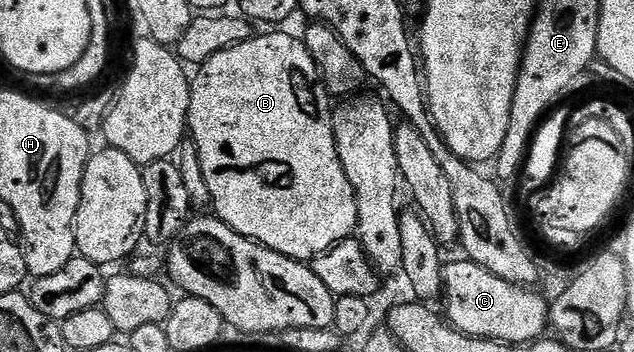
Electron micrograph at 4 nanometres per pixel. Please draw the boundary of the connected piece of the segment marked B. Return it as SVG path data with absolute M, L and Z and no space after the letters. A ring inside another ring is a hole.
M264 31L261 35L253 35L246 43L238 43L226 51L218 51L206 64L199 66L197 77L191 78L192 94L188 108L188 128L190 139L197 145L198 159L201 160L202 174L205 175L206 184L210 189L211 208L215 216L224 221L234 231L238 231L251 241L257 241L268 249L278 251L295 261L311 262L314 257L321 257L341 241L349 240L357 232L358 203L354 187L343 170L339 159L338 147L335 146L334 127L332 126L332 112L334 101L328 94L324 80L320 76L319 67L310 55L299 36L291 37L288 33L280 31Z

